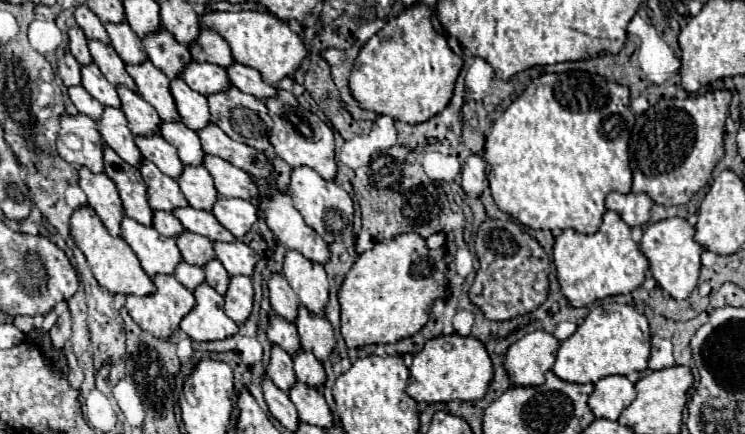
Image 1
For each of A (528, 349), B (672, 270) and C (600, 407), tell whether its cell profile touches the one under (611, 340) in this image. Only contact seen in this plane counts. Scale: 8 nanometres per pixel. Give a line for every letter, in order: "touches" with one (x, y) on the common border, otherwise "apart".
A: touches (555, 354)
B: apart
C: touches (610, 375)

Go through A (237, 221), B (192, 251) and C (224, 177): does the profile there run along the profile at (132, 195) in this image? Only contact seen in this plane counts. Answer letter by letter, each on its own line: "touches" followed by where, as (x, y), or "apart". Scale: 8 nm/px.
A: apart
B: apart
C: apart

